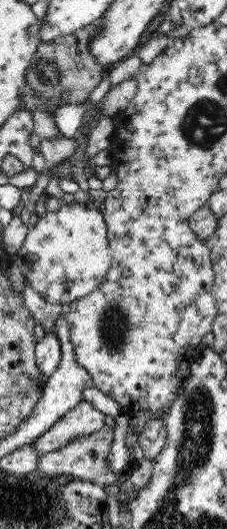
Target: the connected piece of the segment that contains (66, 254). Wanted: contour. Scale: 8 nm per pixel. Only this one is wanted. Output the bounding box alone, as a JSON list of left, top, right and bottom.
[16,203,112,306]

